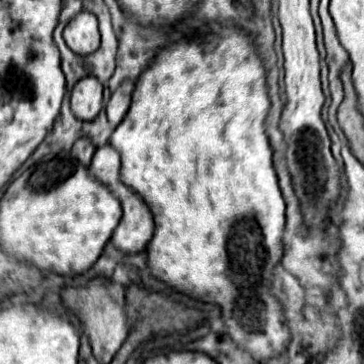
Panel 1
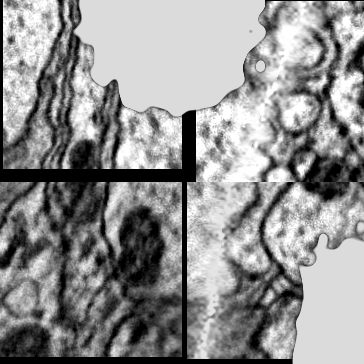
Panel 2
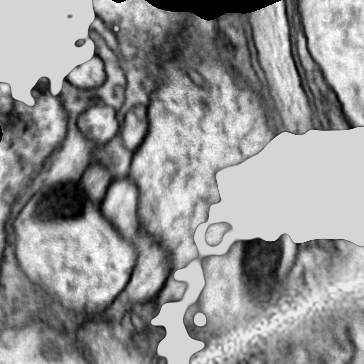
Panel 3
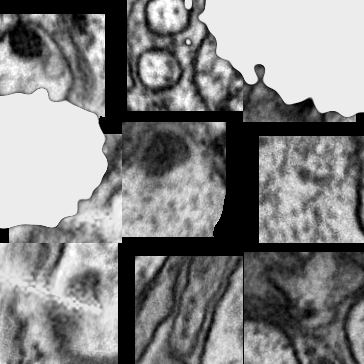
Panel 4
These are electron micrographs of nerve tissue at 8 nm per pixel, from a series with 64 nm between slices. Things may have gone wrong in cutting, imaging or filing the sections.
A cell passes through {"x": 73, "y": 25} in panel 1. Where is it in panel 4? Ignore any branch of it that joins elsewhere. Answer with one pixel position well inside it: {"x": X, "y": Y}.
{"x": 167, "y": 12}

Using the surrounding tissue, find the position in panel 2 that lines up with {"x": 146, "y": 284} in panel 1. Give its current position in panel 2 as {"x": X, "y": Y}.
{"x": 244, "y": 311}

